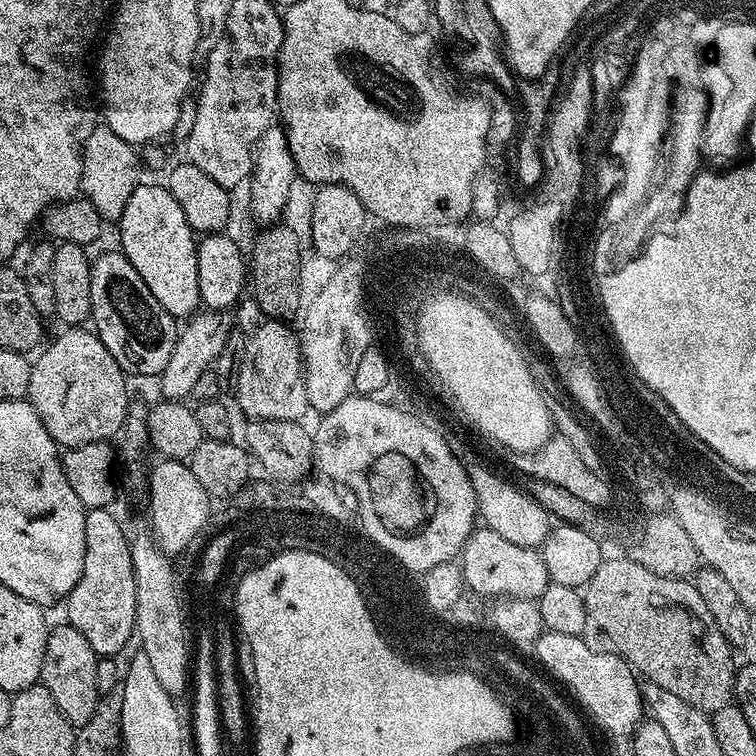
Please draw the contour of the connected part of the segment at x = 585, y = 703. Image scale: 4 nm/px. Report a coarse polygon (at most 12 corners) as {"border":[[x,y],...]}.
{"border":[[545,630],[537,658],[610,735],[646,716],[623,656]]}

